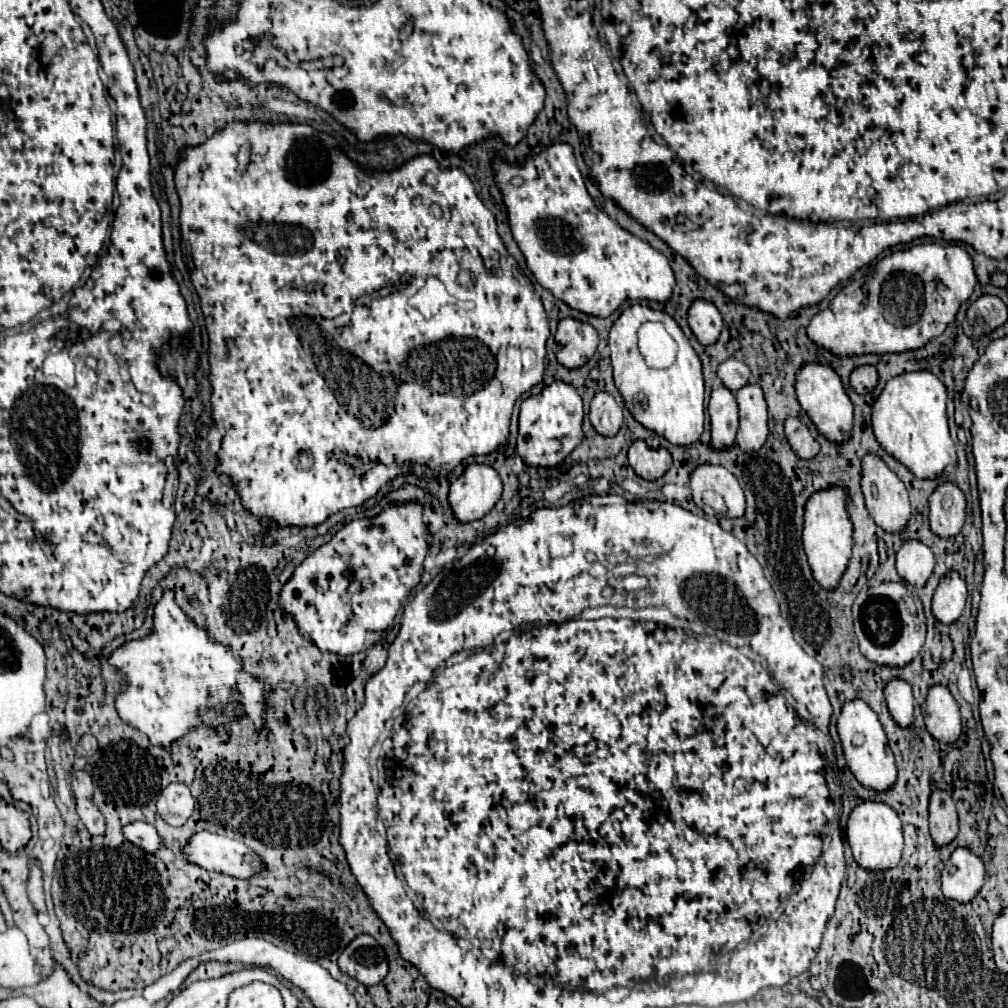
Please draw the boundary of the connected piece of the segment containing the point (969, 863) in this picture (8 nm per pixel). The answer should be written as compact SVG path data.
M957 848L941 874L941 890L949 900L971 902L981 890L983 880L985 868L981 858L969 848Z

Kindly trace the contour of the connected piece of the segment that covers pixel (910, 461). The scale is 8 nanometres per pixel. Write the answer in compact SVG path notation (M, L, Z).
M907 372L889 380L873 402L871 426L877 442L887 454L905 464L917 478L939 478L947 466L957 464L955 444L947 426L947 390L943 382L927 372Z

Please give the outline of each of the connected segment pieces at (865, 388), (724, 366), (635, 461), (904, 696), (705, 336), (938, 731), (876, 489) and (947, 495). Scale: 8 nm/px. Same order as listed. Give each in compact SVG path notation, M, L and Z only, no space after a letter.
M859 366L851 372L849 384L857 394L869 394L877 384L877 370L873 366Z
M729 358L729 360L719 364L717 376L721 378L725 388L729 388L731 392L737 392L737 390L741 390L749 382L751 372L749 372L749 366L745 362Z
M637 440L629 448L629 464L645 480L659 480L671 466L671 454L665 448L653 450Z
M893 678L885 686L885 700L887 700L887 708L889 708L891 718L901 728L909 728L909 724L913 724L913 704L915 704L911 686L905 680Z
M695 300L689 308L689 328L699 344L709 346L717 342L723 330L723 318L711 302Z
M933 686L925 700L925 726L939 742L953 744L961 736L961 714L947 686Z
M865 456L863 458L863 478L861 478L861 488L865 494L865 504L873 520L885 530L885 532L903 532L909 518L911 518L911 508L909 508L909 496L905 490L905 484L887 468L887 464L879 456Z
M945 482L943 486L939 486L933 492L929 506L929 522L935 536L951 538L961 532L965 522L965 496L955 484Z

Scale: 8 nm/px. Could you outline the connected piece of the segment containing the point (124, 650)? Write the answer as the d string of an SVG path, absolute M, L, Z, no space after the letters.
M165 590L155 606L153 634L115 650L109 664L119 668L127 678L127 688L115 702L121 718L145 732L157 746L171 746L173 740L197 726L199 708L217 708L231 700L243 704L255 726L263 726L261 714L267 706L263 700L263 682L245 672L233 660L229 648L215 644L203 628L187 618L175 604L171 590Z

